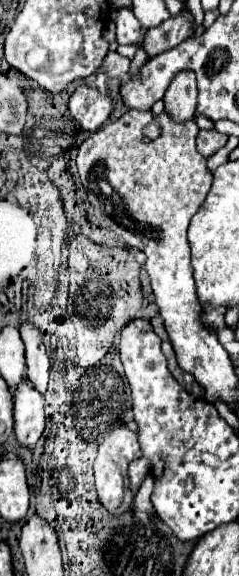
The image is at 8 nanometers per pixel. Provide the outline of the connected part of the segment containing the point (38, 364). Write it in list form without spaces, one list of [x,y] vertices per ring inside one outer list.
[[[22,325],[20,327],[22,341],[26,345],[26,375],[32,381],[34,389],[38,393],[46,393],[48,385],[48,371],[50,371],[50,359],[46,355],[42,335],[34,325]]]

